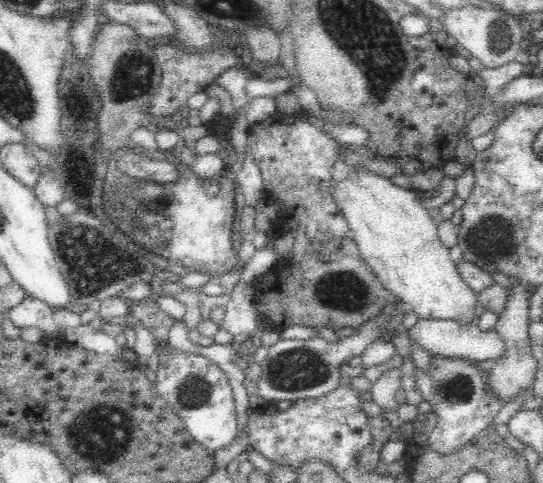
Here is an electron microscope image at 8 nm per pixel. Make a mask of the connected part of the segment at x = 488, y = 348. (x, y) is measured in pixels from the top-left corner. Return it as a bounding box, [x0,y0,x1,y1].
[407,319,506,362]

